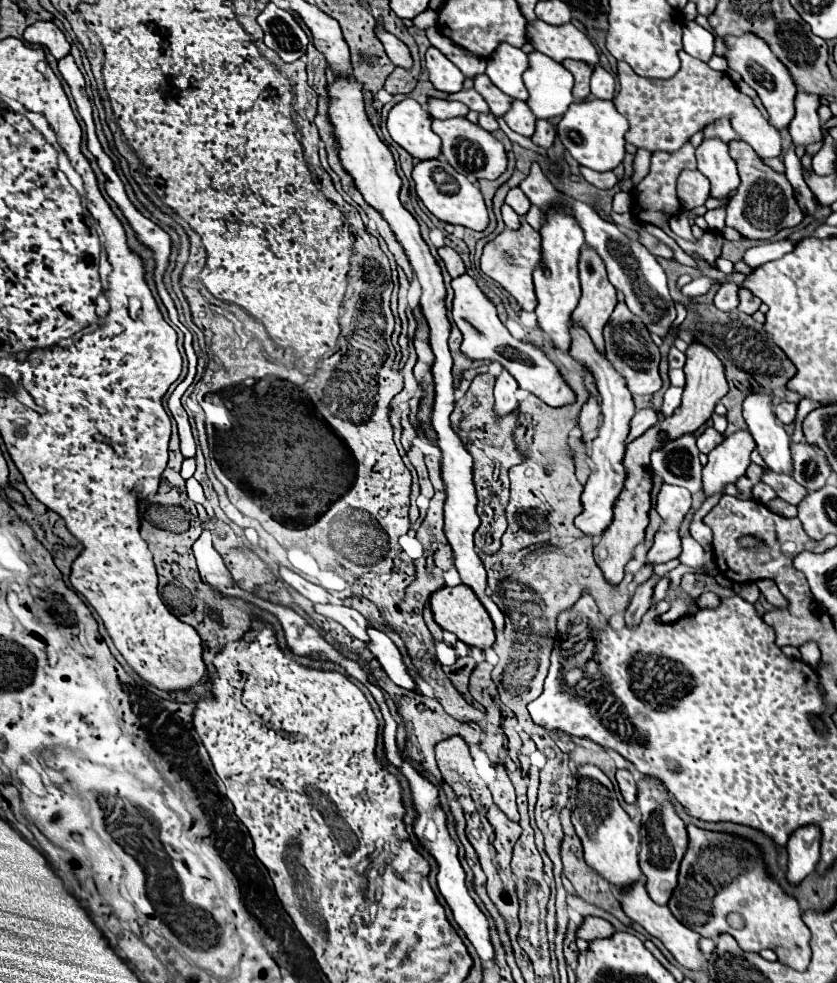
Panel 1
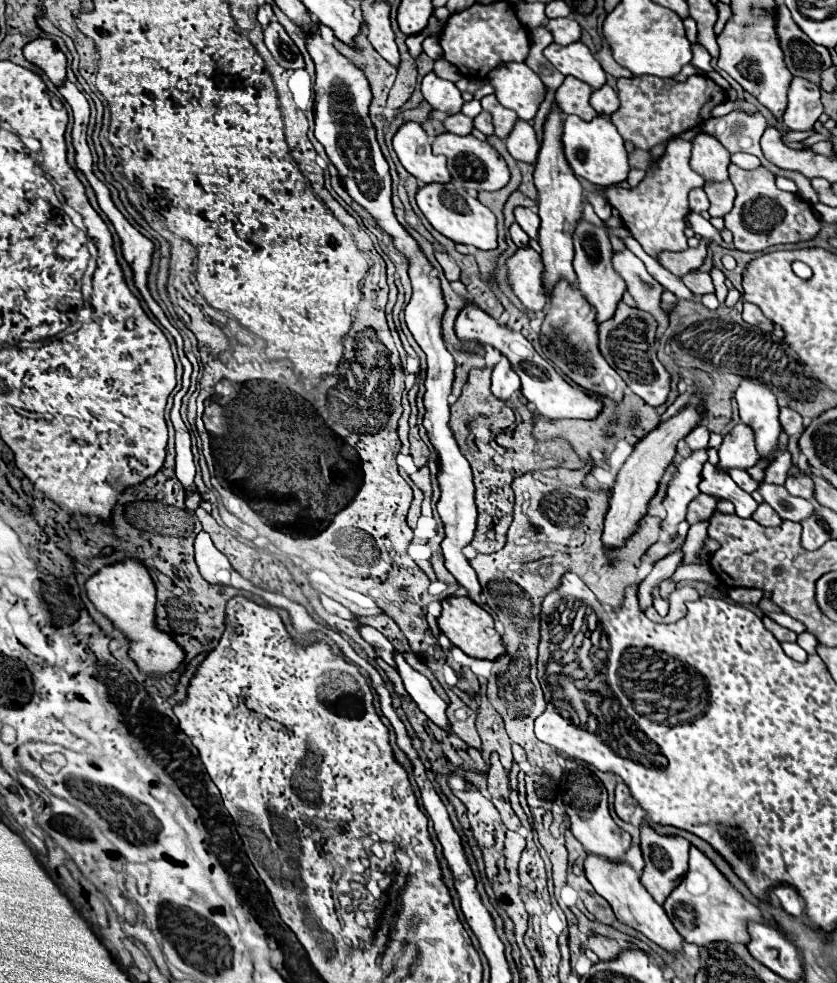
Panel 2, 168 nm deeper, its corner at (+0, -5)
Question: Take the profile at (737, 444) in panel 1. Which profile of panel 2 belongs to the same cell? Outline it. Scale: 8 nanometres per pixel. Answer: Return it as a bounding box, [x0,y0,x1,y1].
[718,422,760,472]

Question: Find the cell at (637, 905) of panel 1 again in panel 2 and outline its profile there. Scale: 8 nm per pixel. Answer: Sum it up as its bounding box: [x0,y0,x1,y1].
[584,852,684,952]

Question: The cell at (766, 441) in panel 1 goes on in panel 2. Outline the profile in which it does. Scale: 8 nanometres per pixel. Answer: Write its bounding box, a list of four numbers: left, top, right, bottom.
[736,380,782,456]

